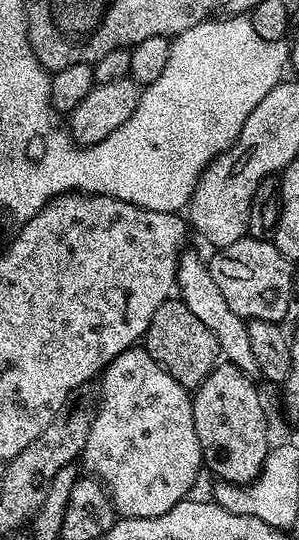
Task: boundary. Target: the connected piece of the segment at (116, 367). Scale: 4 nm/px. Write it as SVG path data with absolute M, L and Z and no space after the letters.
M141 344L115 356L115 360L101 371L100 382L101 398L99 394L93 421L85 437L83 463L89 469L86 471L105 487L113 509L120 517L154 518L163 516L163 512L171 512L175 504L190 497L192 490L189 489L196 484L197 473L203 470L190 391L166 372Z

